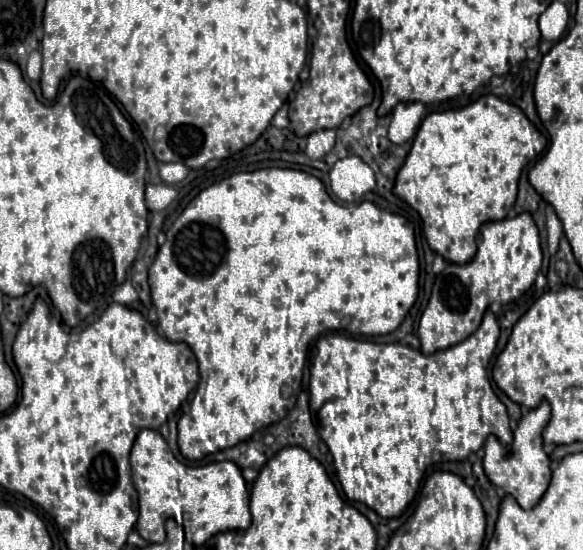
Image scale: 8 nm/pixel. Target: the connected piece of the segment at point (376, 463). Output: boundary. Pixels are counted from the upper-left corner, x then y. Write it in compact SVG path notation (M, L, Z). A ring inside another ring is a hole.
M488 309L480 327L470 337L452 345L452 349L442 349L442 351L436 351L432 355L422 355L418 349L412 349L410 345L402 345L402 343L372 343L372 341L360 341L360 339L344 337L338 333L322 335L316 341L316 357L314 357L312 367L310 367L310 409L312 409L312 415L316 415L316 419L318 419L316 425L318 425L318 433L320 433L322 441L330 447L340 485L342 485L348 499L366 503L380 517L398 517L412 503L412 499L420 487L420 481L432 463L440 463L440 461L448 461L448 459L454 459L454 461L466 459L470 453L478 451L484 445L488 435L496 435L504 445L512 443L512 431L510 431L506 407L496 397L496 393L492 391L492 385L488 379L488 363L494 356L496 341L498 341L499 336L499 321L496 315Z

